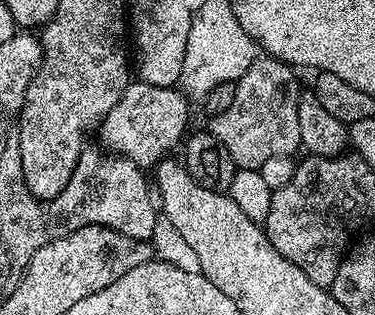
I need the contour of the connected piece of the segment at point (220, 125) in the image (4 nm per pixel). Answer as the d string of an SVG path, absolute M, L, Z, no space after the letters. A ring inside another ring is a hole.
M271 56L257 57L246 68L243 75L236 79L234 83L234 96L230 104L222 113L215 115L211 119L210 132L230 152L230 160L241 170L259 170L266 160L271 160L273 156L282 156L283 154L295 155L295 150L301 149L300 133L298 132L298 94L296 90L296 78L293 67L288 63L280 61L279 58Z

